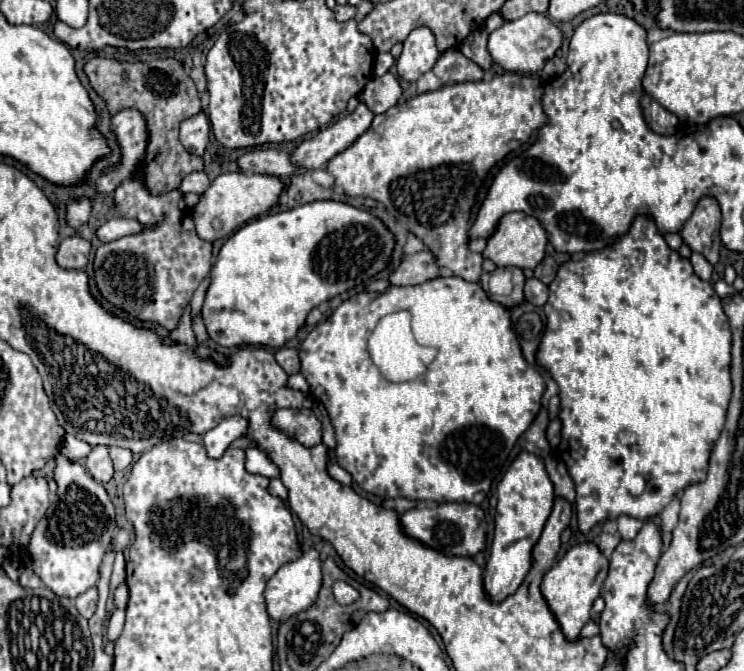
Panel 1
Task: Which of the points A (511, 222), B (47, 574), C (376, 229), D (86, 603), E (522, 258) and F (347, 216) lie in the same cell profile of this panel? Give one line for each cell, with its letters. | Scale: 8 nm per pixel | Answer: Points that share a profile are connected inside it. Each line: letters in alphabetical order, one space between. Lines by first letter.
A E
B
C F
D

